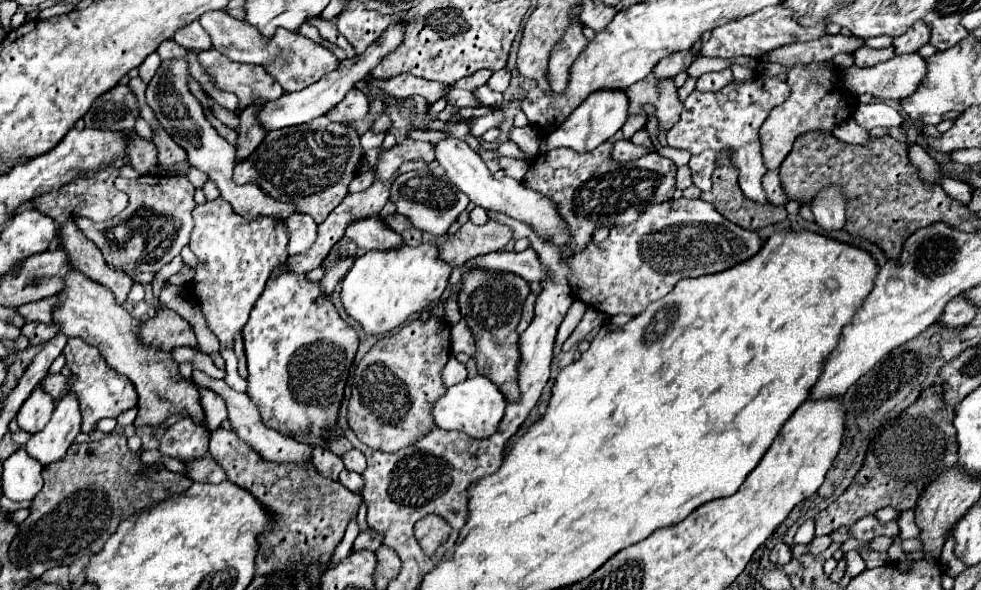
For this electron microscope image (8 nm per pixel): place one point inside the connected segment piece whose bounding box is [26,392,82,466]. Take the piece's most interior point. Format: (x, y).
(48, 445)

